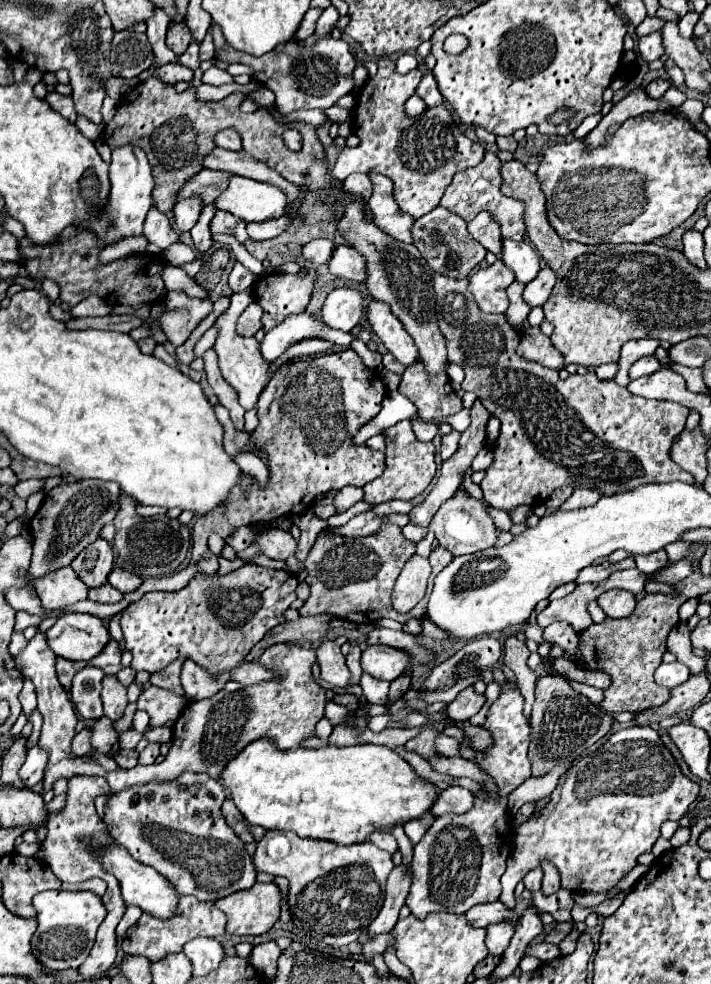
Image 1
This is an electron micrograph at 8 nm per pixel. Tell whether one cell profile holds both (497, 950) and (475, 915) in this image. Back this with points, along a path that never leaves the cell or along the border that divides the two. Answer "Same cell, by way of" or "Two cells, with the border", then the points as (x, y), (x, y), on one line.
Two cells, with the border (486, 929), (489, 925), (497, 924), (498, 922), (503, 922), (507, 919), (511, 919), (513, 925), (515, 925)

